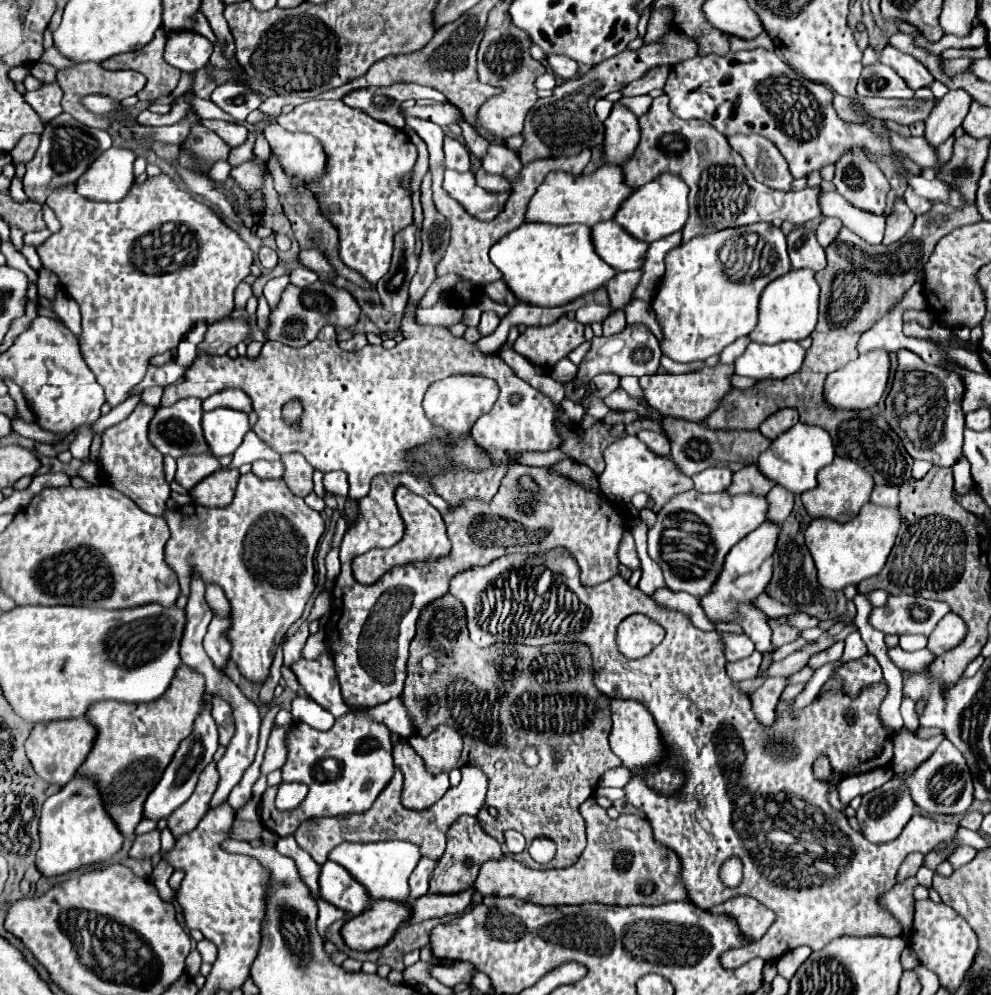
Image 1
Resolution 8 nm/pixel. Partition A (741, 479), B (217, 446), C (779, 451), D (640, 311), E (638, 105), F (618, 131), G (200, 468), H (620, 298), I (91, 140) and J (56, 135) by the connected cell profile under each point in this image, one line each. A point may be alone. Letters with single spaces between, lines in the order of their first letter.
A
B
C
D
E
F
G
H
I J

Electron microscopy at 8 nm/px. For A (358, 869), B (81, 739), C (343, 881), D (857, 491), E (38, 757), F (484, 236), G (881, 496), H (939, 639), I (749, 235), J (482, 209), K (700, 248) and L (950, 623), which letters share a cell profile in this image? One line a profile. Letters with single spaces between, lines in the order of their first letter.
A
B E
C
D
F
G
H L
I K
J

